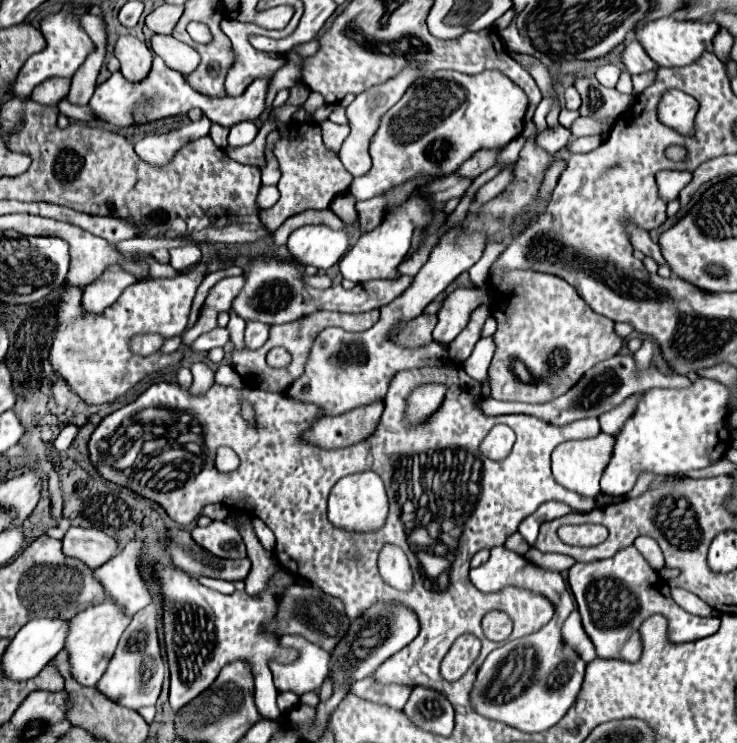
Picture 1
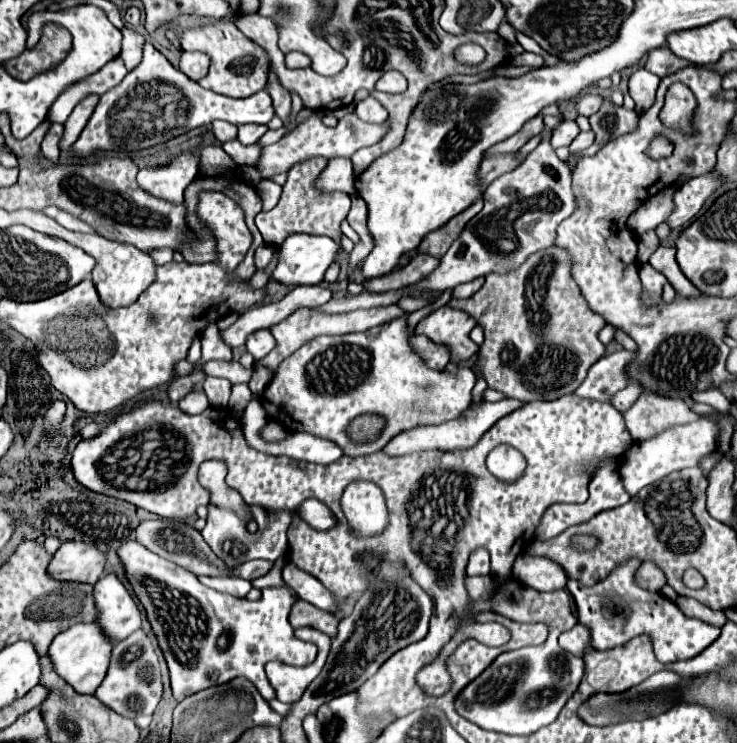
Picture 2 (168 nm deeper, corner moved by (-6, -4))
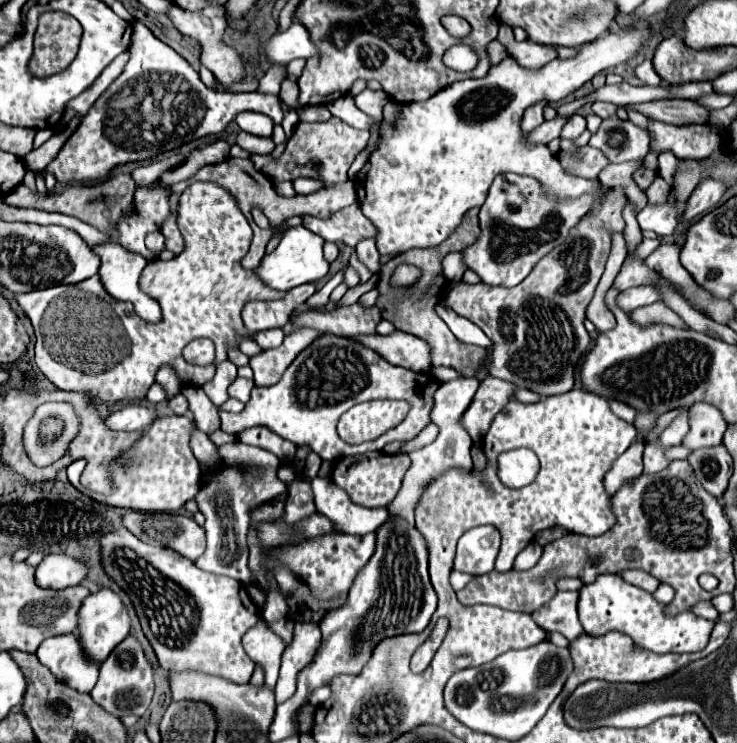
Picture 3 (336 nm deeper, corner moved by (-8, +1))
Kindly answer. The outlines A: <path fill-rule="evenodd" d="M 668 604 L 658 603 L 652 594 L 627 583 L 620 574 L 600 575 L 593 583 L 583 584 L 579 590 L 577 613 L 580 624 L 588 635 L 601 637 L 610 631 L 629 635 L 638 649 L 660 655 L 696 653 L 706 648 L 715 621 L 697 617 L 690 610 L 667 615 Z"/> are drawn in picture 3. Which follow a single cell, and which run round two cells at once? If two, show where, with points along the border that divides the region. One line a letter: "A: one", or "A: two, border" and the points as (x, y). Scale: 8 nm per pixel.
A: one

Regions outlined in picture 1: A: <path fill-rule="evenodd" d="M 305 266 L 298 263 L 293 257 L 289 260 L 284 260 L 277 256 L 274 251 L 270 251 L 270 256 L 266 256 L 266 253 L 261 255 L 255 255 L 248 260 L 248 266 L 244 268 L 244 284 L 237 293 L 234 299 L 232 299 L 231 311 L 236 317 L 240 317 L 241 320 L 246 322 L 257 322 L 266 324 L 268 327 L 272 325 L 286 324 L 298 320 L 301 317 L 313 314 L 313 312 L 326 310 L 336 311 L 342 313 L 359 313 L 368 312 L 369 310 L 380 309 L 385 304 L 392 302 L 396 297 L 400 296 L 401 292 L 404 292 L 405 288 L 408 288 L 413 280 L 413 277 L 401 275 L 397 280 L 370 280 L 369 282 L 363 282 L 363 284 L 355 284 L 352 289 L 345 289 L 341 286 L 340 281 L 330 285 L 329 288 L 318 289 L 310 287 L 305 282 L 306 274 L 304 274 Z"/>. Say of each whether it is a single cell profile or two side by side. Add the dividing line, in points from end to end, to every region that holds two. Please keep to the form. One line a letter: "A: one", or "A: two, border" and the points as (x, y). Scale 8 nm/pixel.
A: one

